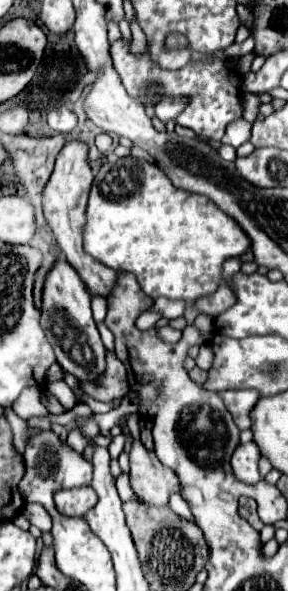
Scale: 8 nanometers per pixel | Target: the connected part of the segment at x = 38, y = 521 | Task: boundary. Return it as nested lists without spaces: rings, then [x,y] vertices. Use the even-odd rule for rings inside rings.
[[[27,503],[23,509],[23,515],[27,517],[27,521],[35,527],[39,527],[41,531],[49,531],[51,529],[51,517],[47,515],[47,511],[37,505],[37,503]]]

